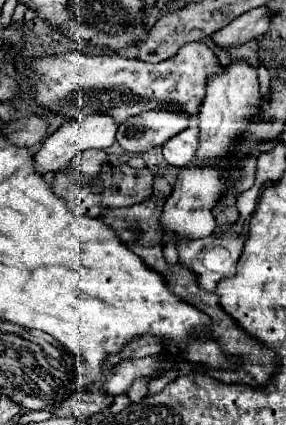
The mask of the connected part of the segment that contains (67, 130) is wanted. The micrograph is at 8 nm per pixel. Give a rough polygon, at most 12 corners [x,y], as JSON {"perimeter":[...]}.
{"perimeter":[[106,114],[72,118],[36,152],[36,170],[58,172],[88,148],[114,144]]}

